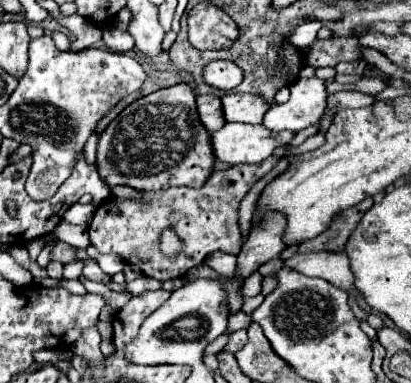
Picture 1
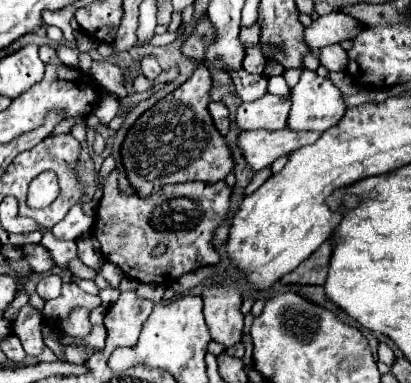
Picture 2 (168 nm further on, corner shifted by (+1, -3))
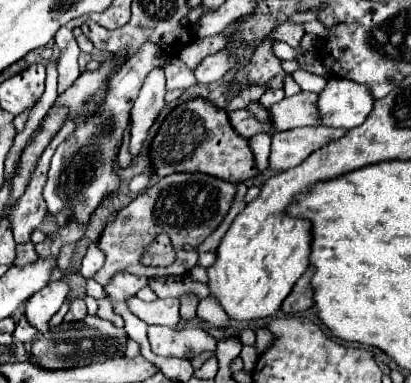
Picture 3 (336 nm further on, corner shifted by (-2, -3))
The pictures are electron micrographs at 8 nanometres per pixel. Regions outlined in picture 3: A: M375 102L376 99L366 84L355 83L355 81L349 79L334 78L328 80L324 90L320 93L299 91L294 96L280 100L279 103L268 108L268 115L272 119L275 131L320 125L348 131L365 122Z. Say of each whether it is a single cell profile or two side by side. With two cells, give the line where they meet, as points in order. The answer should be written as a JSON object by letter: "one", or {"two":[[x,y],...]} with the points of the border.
{"A":{"two":[[319,93],[315,106],[318,109],[320,124]]}}

